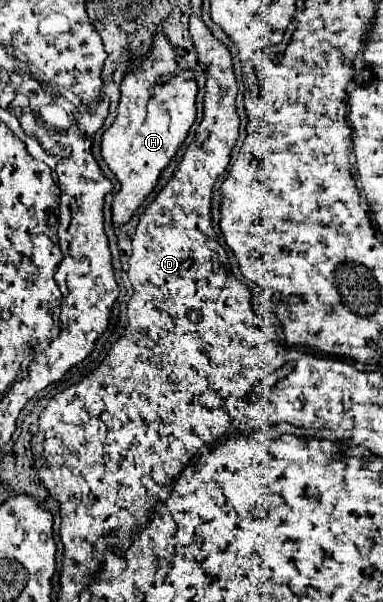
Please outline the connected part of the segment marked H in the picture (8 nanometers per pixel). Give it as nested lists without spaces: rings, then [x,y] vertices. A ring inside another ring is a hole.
[[[156,33],[154,37],[154,51],[158,53],[158,69],[154,67],[156,61],[150,65],[144,65],[132,73],[128,73],[120,85],[120,101],[117,107],[116,119],[110,129],[102,135],[102,157],[120,181],[120,191],[114,195],[112,203],[112,223],[124,225],[134,211],[140,207],[140,203],[150,195],[150,191],[156,187],[160,173],[168,167],[180,145],[184,143],[190,125],[196,119],[196,93],[198,85],[190,77],[190,73],[180,73],[170,79],[164,85],[156,85],[152,89],[152,97],[148,99],[148,85],[154,85],[156,81],[162,81],[164,75],[174,75],[178,71],[172,45],[168,45],[168,39],[164,33]],[[144,101],[146,105],[146,119],[144,119]]]

